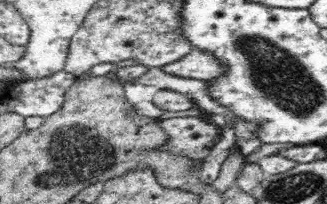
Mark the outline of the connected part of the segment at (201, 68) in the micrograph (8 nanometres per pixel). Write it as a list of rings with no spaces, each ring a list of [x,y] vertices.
[[[192,49],[187,56],[179,58],[177,62],[165,64],[165,66],[161,66],[161,69],[173,76],[202,81],[211,80],[215,76],[223,76],[223,72],[225,72],[225,67],[219,63],[219,59],[215,59],[213,55],[199,51],[199,49]]]

